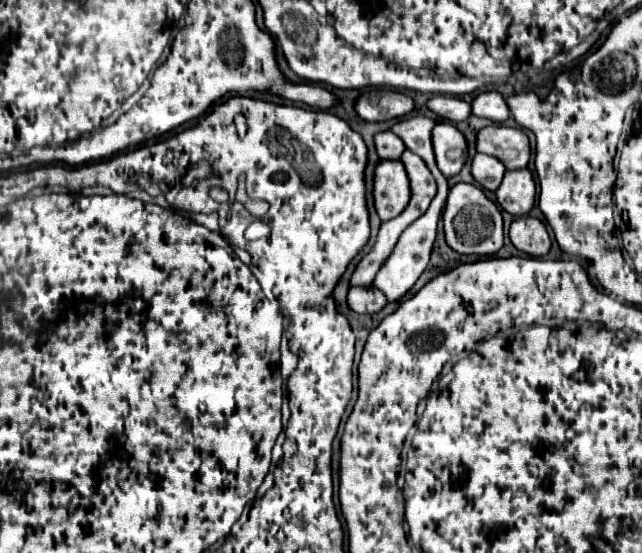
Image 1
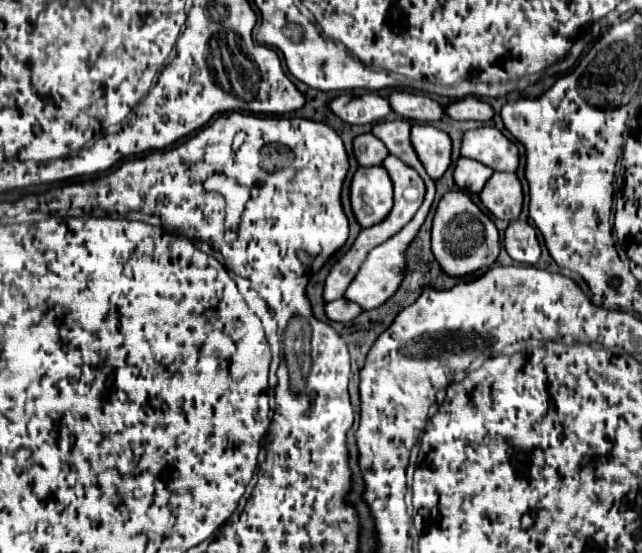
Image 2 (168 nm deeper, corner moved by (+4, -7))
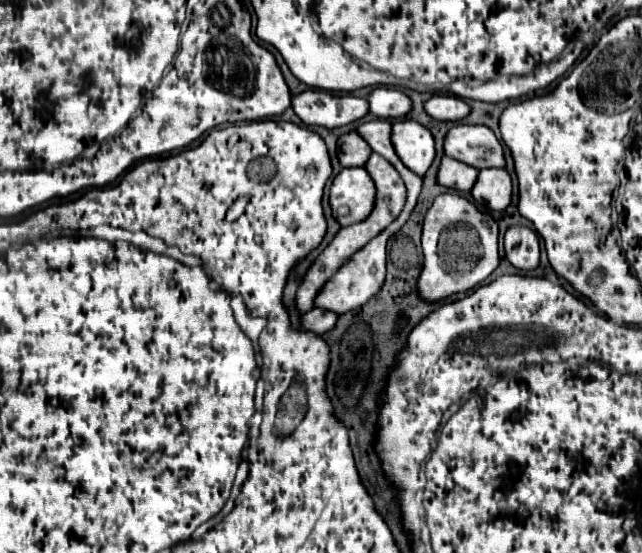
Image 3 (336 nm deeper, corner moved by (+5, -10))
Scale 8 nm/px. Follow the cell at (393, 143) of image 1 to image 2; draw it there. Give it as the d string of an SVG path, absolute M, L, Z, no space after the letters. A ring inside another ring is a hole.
M361 134L353 140L353 154L361 166L377 166L389 154L385 144L373 134Z

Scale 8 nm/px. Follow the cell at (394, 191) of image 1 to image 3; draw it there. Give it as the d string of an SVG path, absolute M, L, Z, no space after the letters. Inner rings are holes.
M364 167L342 169L330 189L332 213L342 227L368 219L376 203L376 187Z

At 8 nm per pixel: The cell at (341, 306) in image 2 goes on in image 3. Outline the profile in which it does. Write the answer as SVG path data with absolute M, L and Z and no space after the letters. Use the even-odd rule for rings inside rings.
M318 307L302 315L302 327L306 331L314 331L318 335L330 331L336 325L336 321L338 321L338 315L336 313L324 311L324 309L318 309Z

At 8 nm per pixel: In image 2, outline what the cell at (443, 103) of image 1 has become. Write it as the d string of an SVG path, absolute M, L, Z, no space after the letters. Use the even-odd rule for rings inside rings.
M391 92L389 94L389 104L391 110L407 120L419 120L419 122L433 122L443 116L443 108L421 94L411 94L411 92Z

